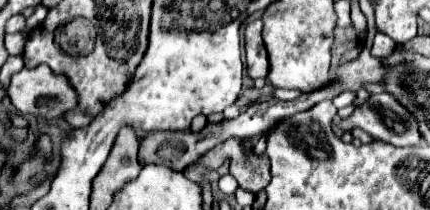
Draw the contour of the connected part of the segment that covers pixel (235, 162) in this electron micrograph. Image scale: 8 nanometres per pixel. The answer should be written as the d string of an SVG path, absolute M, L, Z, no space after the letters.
M233 137L225 143L219 143L203 157L203 163L209 169L217 169L223 159L231 161L231 175L245 191L261 191L271 179L271 165L267 155L257 155L253 149L245 149L243 139Z

